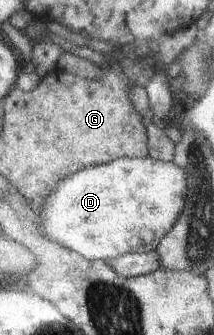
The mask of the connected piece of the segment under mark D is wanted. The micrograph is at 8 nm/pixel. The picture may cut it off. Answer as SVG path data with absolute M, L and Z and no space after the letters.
M151 157L115 159L61 181L40 213L41 231L51 241L91 261L107 262L125 253L152 252L179 221L187 191L187 173L176 163Z

